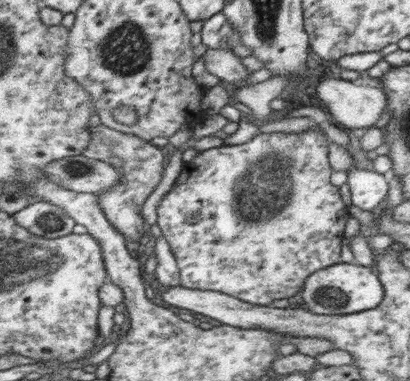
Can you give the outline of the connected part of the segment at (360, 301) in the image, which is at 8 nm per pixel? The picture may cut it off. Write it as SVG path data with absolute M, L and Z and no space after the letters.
M339 262L313 272L303 284L302 298L308 310L321 315L345 315L370 311L384 298L384 289L379 276L372 267Z

